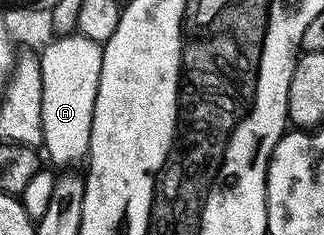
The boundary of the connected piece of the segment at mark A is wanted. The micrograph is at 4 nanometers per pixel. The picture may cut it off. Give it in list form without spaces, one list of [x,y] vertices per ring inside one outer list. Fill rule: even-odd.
[[[79,33],[61,34],[59,37],[53,38],[52,41],[39,52],[40,60],[40,76],[42,77],[42,133],[44,141],[43,150],[48,150],[48,155],[60,167],[68,167],[71,163],[83,164],[88,158],[88,146],[90,145],[90,129],[92,128],[92,118],[94,117],[94,101],[98,97],[98,81],[102,73],[102,57],[104,49],[101,44],[90,41],[84,35]]]

